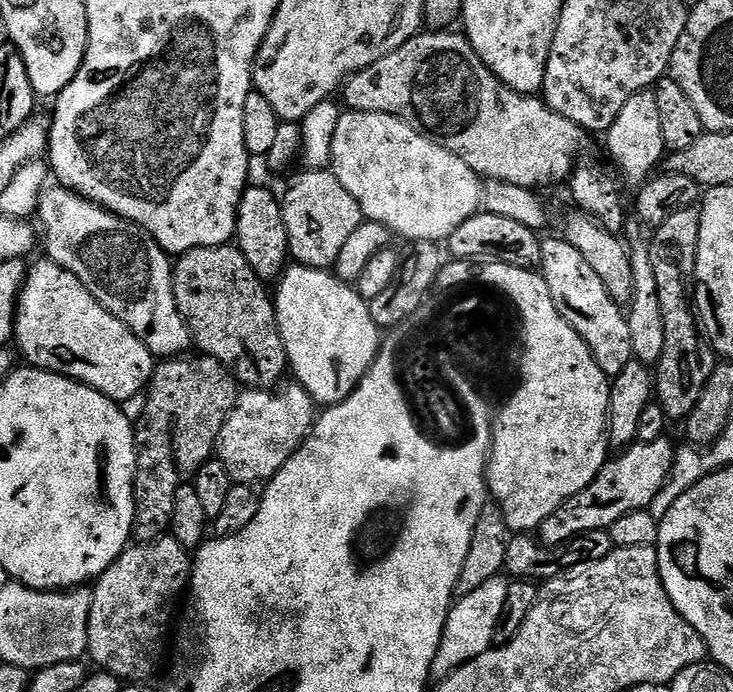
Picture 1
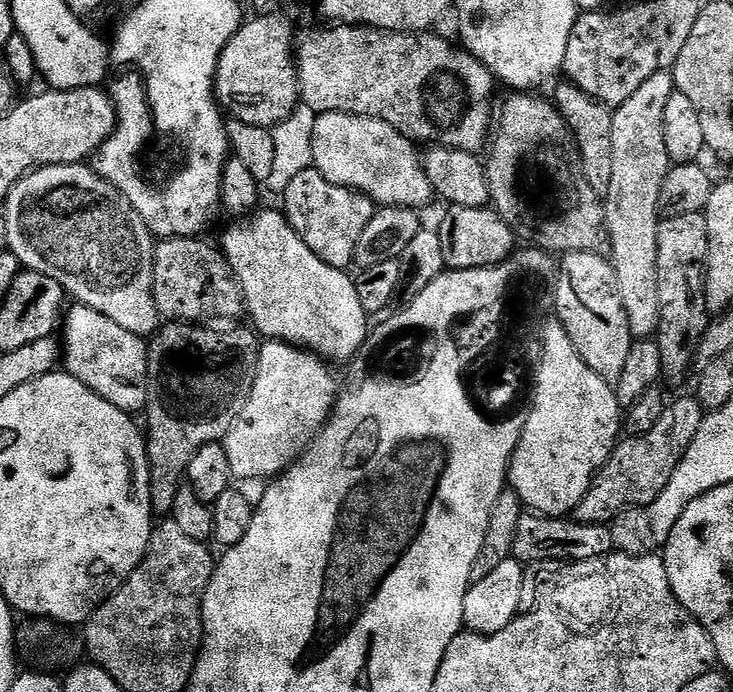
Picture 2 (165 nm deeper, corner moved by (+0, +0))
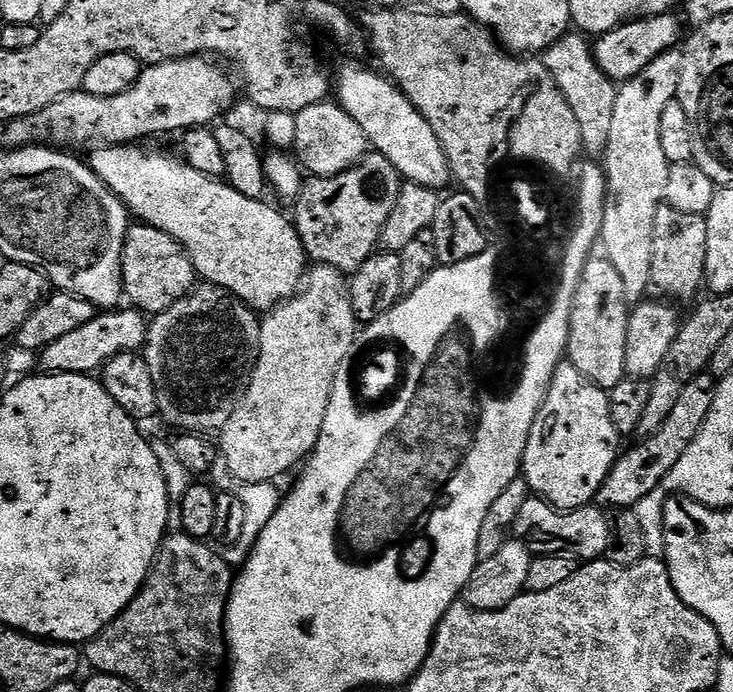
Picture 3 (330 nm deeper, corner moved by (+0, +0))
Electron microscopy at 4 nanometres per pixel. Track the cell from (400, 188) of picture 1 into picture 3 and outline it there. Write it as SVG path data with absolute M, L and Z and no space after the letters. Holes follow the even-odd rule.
M321 102L306 106L295 113L297 120L297 138L294 145L294 156L302 165L305 173L312 176L337 176L359 164L363 156L368 155L370 145L368 136L350 118L345 108L336 102Z

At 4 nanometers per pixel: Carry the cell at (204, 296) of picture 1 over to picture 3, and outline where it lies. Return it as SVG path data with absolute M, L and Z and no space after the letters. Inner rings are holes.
M143 222L133 223L128 229L122 268L125 297L145 314L155 314L174 306L174 302L188 295L194 287L194 269L188 251L169 232Z

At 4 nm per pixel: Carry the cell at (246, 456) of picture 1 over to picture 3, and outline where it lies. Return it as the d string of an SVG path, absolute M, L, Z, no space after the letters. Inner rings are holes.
M313 263L305 271L296 294L280 301L263 317L260 357L250 378L250 386L234 414L230 414L230 422L226 422L226 426L218 433L219 455L226 458L226 464L230 470L234 470L234 474L238 474L238 478L246 482L276 482L281 479L279 476L283 472L290 471L296 463L299 465L312 455L312 449L320 440L326 410L330 406L330 394L334 390L338 366L342 366L346 350L354 347L358 340L358 321L350 302L348 282L349 277L337 268Z

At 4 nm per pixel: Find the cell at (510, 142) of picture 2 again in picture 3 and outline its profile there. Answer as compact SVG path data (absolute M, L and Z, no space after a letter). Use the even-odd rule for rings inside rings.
M376 8L364 16L372 35L372 46L380 58L379 67L410 98L410 102L430 122L452 168L452 174L463 191L472 196L483 194L488 156L500 140L500 128L508 128L508 116L524 104L528 84L548 84L550 70L540 58L521 58L505 48L495 35L467 14L449 12L415 12L412 8Z

